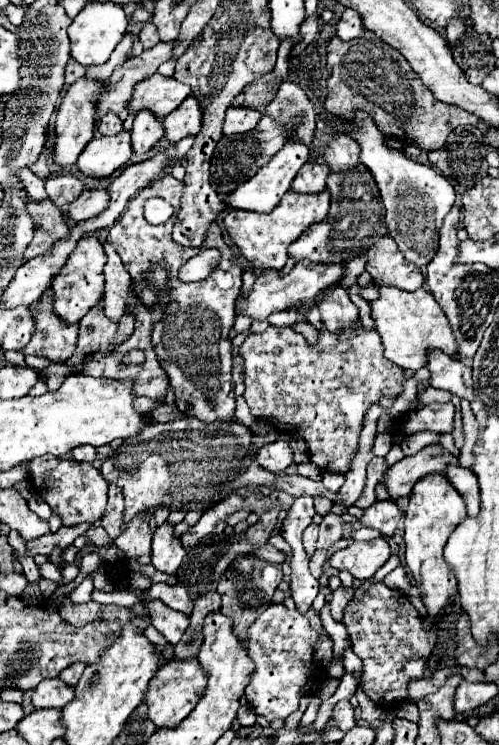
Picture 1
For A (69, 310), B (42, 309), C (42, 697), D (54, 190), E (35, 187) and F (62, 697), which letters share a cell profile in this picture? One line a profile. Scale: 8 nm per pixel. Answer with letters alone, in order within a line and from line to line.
A
B
C F
D
E

